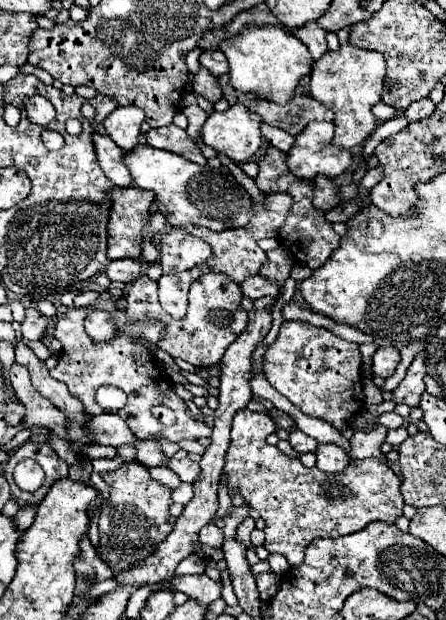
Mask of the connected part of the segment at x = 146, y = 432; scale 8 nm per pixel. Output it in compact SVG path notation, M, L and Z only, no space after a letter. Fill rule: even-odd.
M100 299L94 307L106 307L116 321L116 327L120 331L118 337L114 337L114 343L94 343L86 333L84 333L84 319L86 315L92 311L92 307L80 307L80 309L68 309L56 329L54 335L62 341L62 353L60 353L60 361L58 365L50 371L50 375L62 383L66 383L70 395L74 395L76 399L82 401L84 405L84 413L86 415L102 415L104 409L94 401L94 393L98 387L102 385L116 385L120 387L126 395L128 395L128 403L124 409L120 411L112 411L116 415L120 415L128 427L132 429L132 433L138 439L166 439L170 443L180 443L184 439L192 439L198 441L200 437L210 437L212 429L204 423L198 421L190 415L188 405L174 393L174 383L172 379L164 373L162 367L158 367L154 353L150 347L140 343L134 343L134 336L141 336L148 341L148 345L156 345L164 336L165 328L159 321L149 321L140 323L130 323L126 320L125 310L119 310L116 307L117 299ZM154 405L166 405L176 413L176 423L172 427L162 425L154 415L152 415L152 407Z

